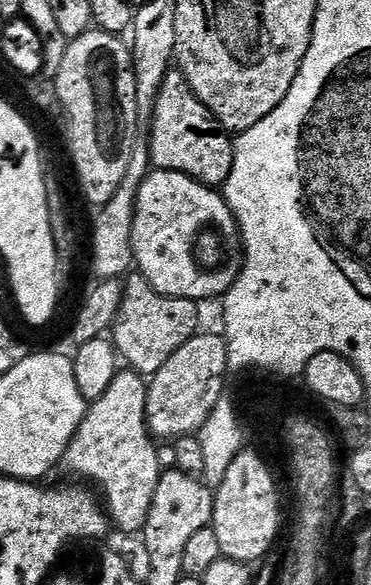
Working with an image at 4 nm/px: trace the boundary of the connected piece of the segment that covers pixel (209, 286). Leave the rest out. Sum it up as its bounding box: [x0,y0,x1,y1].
[132,169,233,303]

